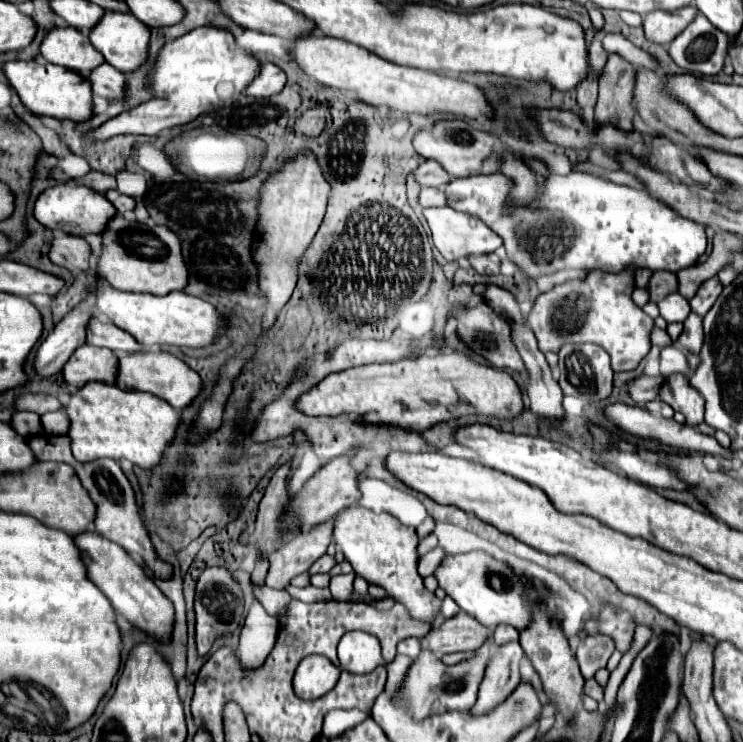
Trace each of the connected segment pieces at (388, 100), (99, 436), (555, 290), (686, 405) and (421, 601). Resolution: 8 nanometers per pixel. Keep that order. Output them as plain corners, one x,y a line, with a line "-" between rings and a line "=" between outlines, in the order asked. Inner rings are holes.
306,33
294,39
288,53
292,61
306,75
314,77
318,83
326,87
334,87
334,89
354,91
358,93
360,99
372,105
382,105
406,115
412,115
412,113
430,115
434,111
454,113
454,115
470,117
470,119
476,119
480,115
486,115
486,117
492,115
492,109
484,101
482,89
478,89
476,85
460,81
460,79
440,77
436,73
422,71
422,69
394,65
358,45
350,45
348,41
340,41
336,37
=
100,381
86,383
76,393
72,393
70,401
64,405
64,411
70,417
68,437
72,439
72,455
78,461
92,461
98,457
110,457
118,461
126,457
128,461
132,461
134,465
140,465
142,469
150,469
160,461
164,447
170,445
170,441
174,439
176,427
180,423
180,411
168,405
164,399
154,397
150,393
140,393
140,391
122,391
116,385
100,383
=
594,269
586,281
566,281
552,287
548,293
542,293
528,317
530,327
538,339
538,347
544,353
558,353
564,341
596,343
612,357
612,369
616,373
636,369
650,351
648,335
654,321
630,299
630,293
634,291
632,273
632,269
622,273
604,273
-
564,305
572,305
572,309
568,309
568,313
572,313
572,325
560,325
560,321
552,321
552,317
556,317
556,309
564,309
=
668,375
660,387
660,399
668,403
674,411
684,413
686,423
692,427
704,421
704,397
700,397
700,393
692,389
688,375
=
354,505
354,507
348,507
348,509
342,509
336,517
334,517
334,543
342,549
346,561
350,561
350,565
354,567
356,575
364,577
368,583
374,583
374,585
380,585
386,589
386,593
394,599
394,601
400,601
406,605
406,609
410,611
412,617
420,619
420,621
436,621
436,617
440,615
440,611
432,605
432,597
434,593
426,591
424,587
424,581
422,577
418,575
416,571
416,565
418,565
418,555
416,555
416,545
418,545
418,537
416,537
416,531
412,527
406,527
402,525
394,515
390,513
380,513
376,515
374,511
366,509
366,507
360,507
360,505

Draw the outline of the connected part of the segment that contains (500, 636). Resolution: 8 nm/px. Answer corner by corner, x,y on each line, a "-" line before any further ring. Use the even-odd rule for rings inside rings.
498,625
496,631
494,631
494,641
496,645
502,645
502,643
508,643
508,641
514,641
518,639
518,629
512,627
512,625

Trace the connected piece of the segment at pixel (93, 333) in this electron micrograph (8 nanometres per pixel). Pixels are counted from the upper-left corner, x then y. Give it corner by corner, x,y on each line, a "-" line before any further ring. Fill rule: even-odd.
96,315
90,317
90,321
86,325
86,343
96,345
96,347
108,347
118,355
120,353
122,355
136,353
136,351
142,349
128,331
116,327
110,321
102,321

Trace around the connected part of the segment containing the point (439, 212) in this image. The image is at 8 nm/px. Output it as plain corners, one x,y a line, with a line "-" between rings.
432,207
432,209
424,209
422,213
424,213
428,227
432,231
434,247
442,253
442,257
446,261
458,261
460,257
494,253
502,245
500,237
488,225
484,225
484,221
480,221
478,217
454,211
452,207

